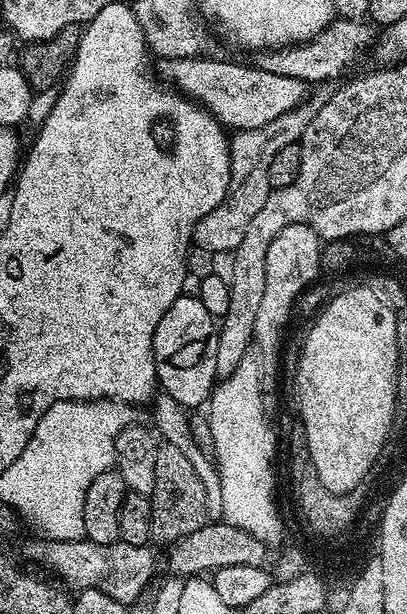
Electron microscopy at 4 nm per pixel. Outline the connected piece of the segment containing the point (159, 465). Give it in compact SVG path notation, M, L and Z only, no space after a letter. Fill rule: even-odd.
M170 443L156 446L153 455L153 518L151 519L151 538L156 541L176 543L185 536L198 531L209 521L206 506L206 490L203 479L199 479L187 455L183 455Z

